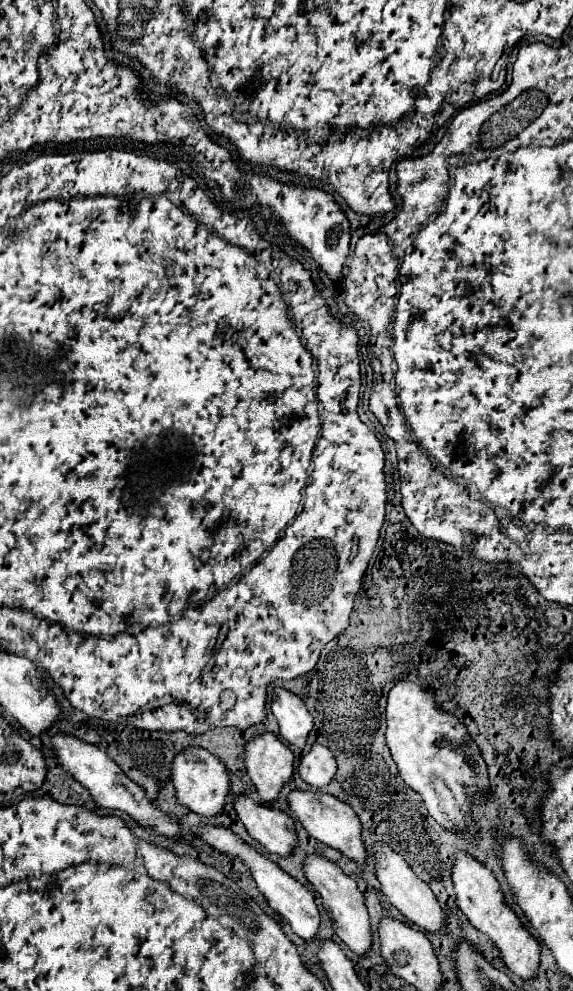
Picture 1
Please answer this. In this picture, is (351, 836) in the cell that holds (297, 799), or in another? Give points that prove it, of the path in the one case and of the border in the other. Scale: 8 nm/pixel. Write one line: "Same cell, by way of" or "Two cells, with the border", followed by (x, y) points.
Same cell, by way of (336, 824)

